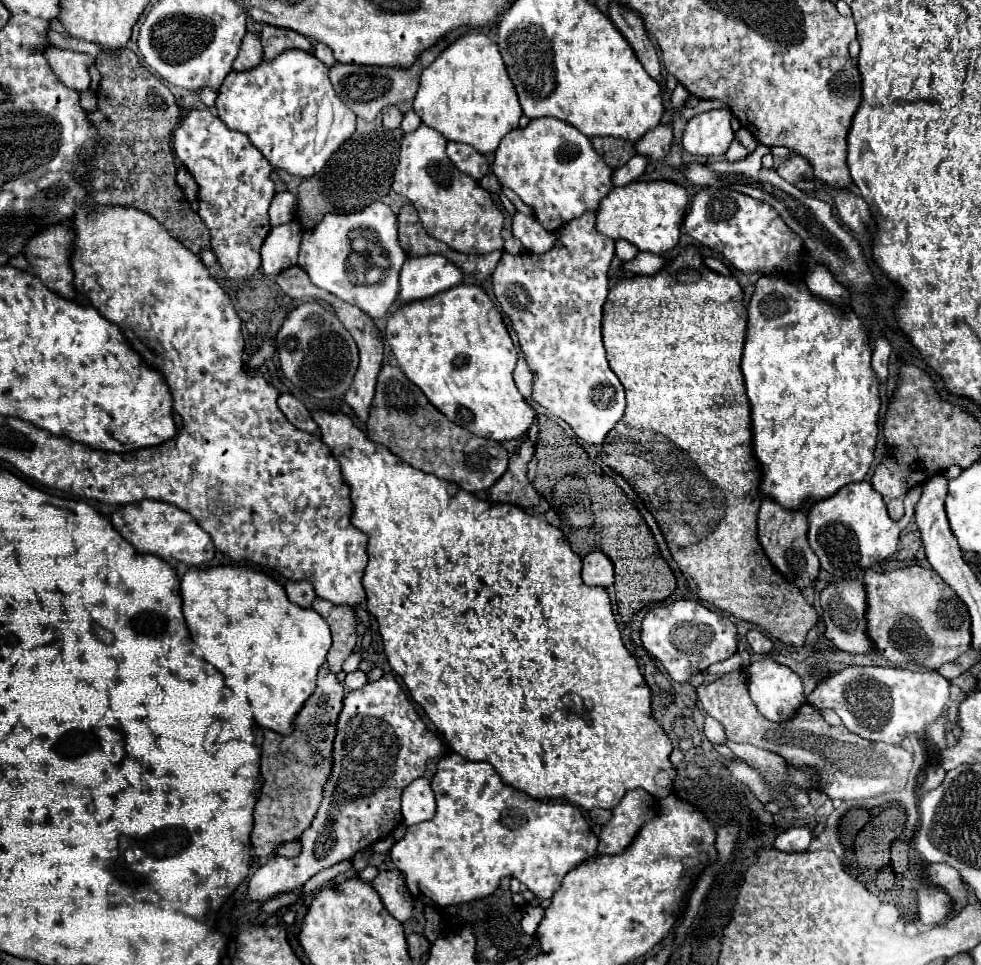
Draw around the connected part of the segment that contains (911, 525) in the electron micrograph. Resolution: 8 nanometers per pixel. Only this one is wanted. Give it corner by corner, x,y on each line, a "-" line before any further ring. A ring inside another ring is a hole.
864,480
848,484
840,488
834,496
814,502
808,514
808,522
810,522
808,542
812,550
816,552
816,556
820,558
822,568
830,572
834,578
848,580
848,578
856,578
868,566
890,558
896,552
898,538
903,531
905,529
918,530
914,508
921,494
921,486
915,486
908,491
905,496
907,497
907,516
897,522
888,516
882,496
-
850,554
852,554
852,562
850,562

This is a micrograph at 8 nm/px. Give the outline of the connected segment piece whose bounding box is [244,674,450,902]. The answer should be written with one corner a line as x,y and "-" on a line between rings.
384,674
378,682
350,690
338,718
334,770
324,788
324,800
312,828
300,836
300,856
272,856
254,872
244,898
248,902
264,902
282,892
302,888
318,872
352,858
356,852
392,834
402,822
400,794
404,786
424,774
428,760
446,754
450,754
448,744
422,724
394,674

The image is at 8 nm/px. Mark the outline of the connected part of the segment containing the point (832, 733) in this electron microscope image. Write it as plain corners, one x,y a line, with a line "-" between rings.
744,670
724,674
710,684
700,684
696,688
696,694
702,702
704,712
716,718
726,728
728,740
764,748
782,756
788,764
796,764
796,768
808,768
812,776
818,776
822,780
816,790
832,800
872,798
884,792
902,790
908,782
908,774
912,768
912,754
908,750
894,744
864,740
860,736
854,736
854,732
848,732
848,728
844,726
830,726
816,706
804,704
796,712
796,716
786,722
766,720
748,696

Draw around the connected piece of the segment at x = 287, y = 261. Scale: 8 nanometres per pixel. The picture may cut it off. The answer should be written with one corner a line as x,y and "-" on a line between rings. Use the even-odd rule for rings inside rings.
288,222
270,230
262,244
262,270
266,274
280,274
282,270
296,266
302,228
298,222

